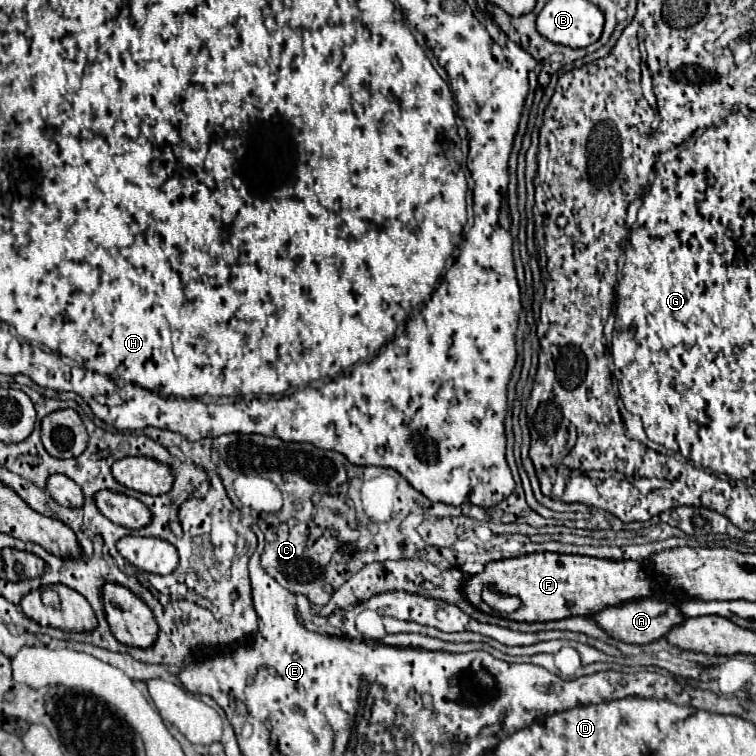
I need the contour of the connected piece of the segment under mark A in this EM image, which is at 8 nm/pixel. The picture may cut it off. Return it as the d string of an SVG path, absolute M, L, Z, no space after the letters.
M638 599L638 601L618 605L618 607L608 607L600 613L596 613L594 619L598 621L598 625L610 637L620 639L624 643L636 643L636 645L658 641L660 637L668 635L670 629L674 629L674 627L678 627L680 623L686 621L682 611L678 611L678 605L664 603L664 601L658 601L658 599Z

